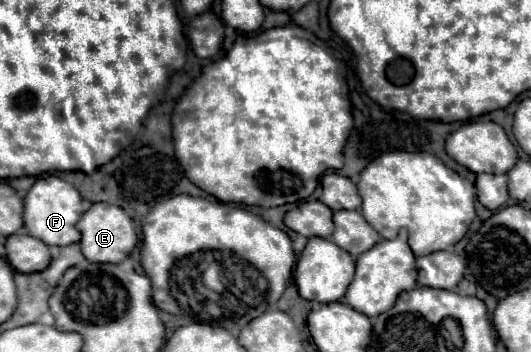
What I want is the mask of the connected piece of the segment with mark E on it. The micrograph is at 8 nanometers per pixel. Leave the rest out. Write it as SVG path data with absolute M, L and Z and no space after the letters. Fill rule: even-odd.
M94 203L76 223L76 227L82 231L82 255L92 263L120 263L130 255L138 241L134 221L124 213L124 209L108 203Z

